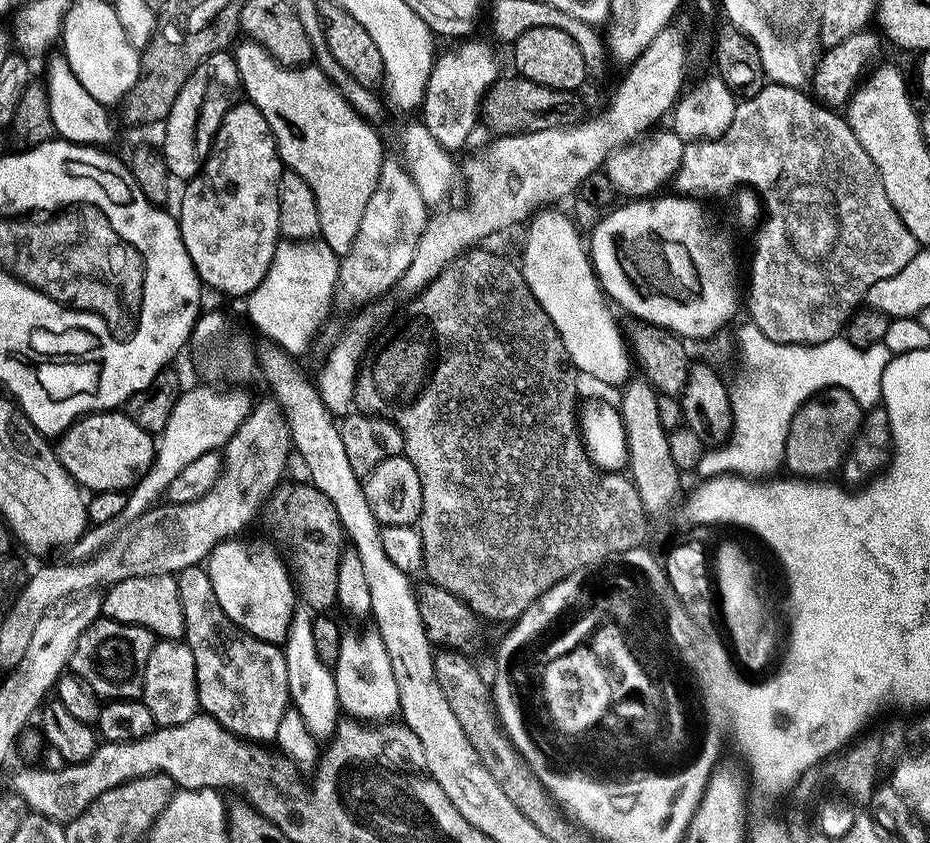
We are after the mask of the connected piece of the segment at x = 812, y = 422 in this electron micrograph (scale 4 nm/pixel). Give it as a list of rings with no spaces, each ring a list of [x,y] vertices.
[[[828,388],[819,396],[813,396],[803,404],[790,426],[790,438],[786,442],[784,462],[793,477],[823,481],[832,478],[836,471],[845,467],[856,437],[866,423],[865,409],[860,402],[841,388]]]

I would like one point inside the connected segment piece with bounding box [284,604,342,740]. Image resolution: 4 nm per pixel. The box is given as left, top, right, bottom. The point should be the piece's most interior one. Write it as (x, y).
(312, 687)

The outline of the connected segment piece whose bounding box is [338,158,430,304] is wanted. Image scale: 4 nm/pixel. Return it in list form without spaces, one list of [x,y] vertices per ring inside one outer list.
[[[385,159],[370,206],[366,206],[366,214],[362,214],[358,238],[354,238],[354,246],[340,261],[338,296],[348,304],[376,300],[399,285],[406,270],[410,270],[410,262],[414,262],[418,242],[422,242],[422,234],[430,219],[430,209],[414,178],[407,167],[399,159],[396,160]]]

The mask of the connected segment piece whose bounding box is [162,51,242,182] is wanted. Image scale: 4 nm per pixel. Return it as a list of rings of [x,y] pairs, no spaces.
[[[231,51],[215,52],[206,58],[206,62],[202,62],[202,66],[198,66],[198,70],[194,70],[190,82],[182,86],[182,94],[178,94],[174,110],[170,110],[168,119],[162,125],[162,155],[173,181],[190,181],[202,171],[218,138],[218,130],[222,130],[222,122],[226,122],[226,114],[230,114],[241,96],[240,75],[235,55]]]

